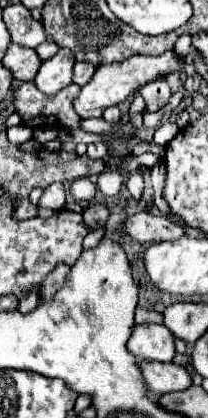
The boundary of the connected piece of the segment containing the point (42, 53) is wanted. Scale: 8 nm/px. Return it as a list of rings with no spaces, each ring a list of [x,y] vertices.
[[[45,41],[45,43],[41,43],[39,47],[35,47],[35,51],[37,51],[37,55],[39,55],[39,57],[51,59],[51,57],[59,51],[59,45],[57,45],[57,43],[53,43],[53,41]]]

